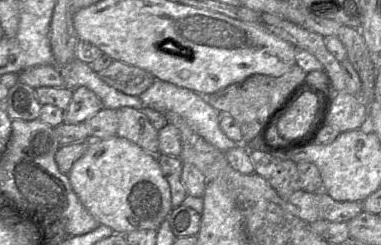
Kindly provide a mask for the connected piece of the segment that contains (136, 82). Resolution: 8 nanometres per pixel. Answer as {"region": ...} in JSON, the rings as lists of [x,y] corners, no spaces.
{"region":[[[115,60],[109,67],[97,74],[109,86],[130,96],[140,96],[155,80],[151,73]]]}

